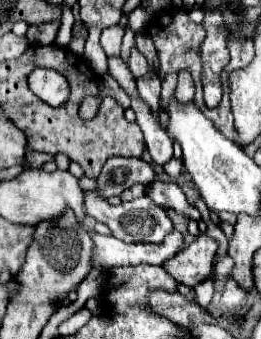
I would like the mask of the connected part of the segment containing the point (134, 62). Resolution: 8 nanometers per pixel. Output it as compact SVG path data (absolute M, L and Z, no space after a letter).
M133 47L129 53L129 69L135 75L135 79L147 75L147 59L143 57L143 53L137 47Z

